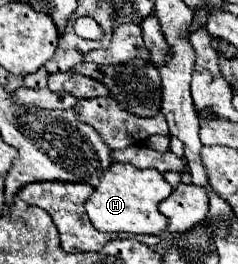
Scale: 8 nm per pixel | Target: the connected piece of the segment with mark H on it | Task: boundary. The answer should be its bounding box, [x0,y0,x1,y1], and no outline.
[85,163,171,235]

